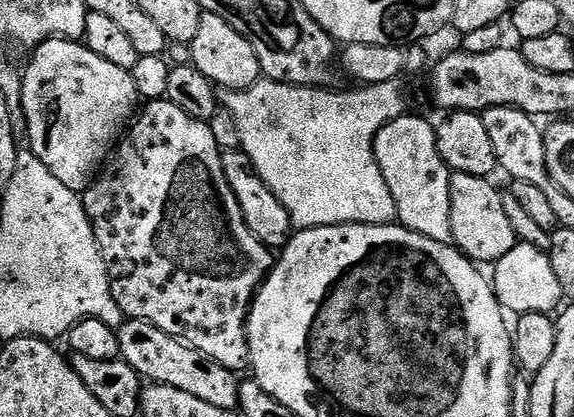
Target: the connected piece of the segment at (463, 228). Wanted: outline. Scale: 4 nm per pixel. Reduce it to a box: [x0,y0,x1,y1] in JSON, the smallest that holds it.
[451,173,519,263]

